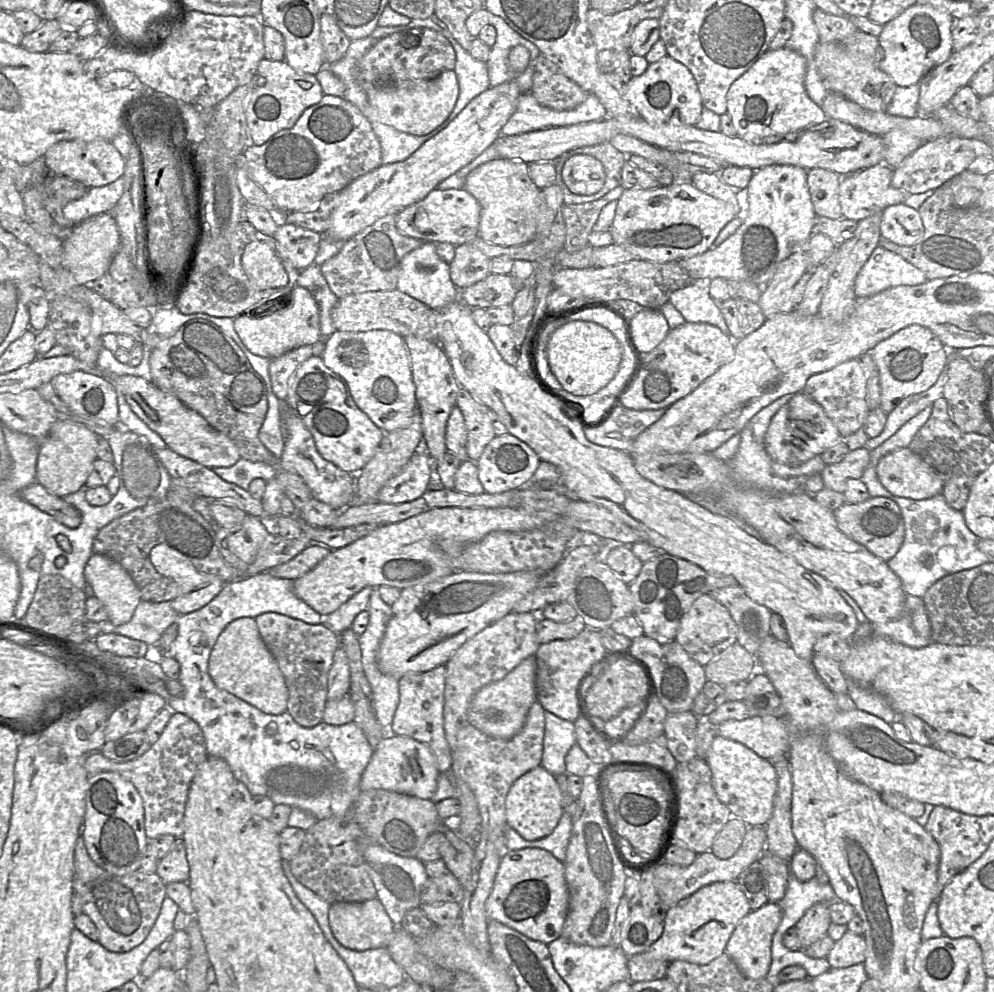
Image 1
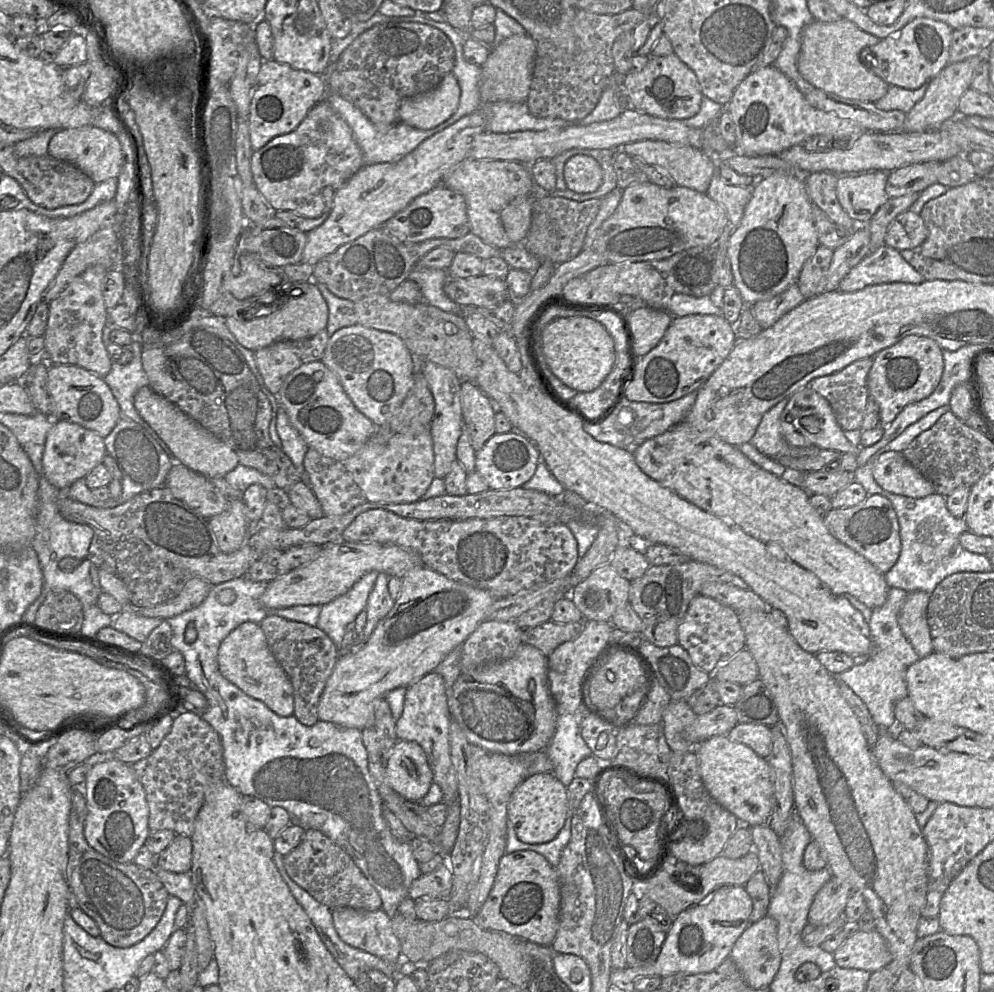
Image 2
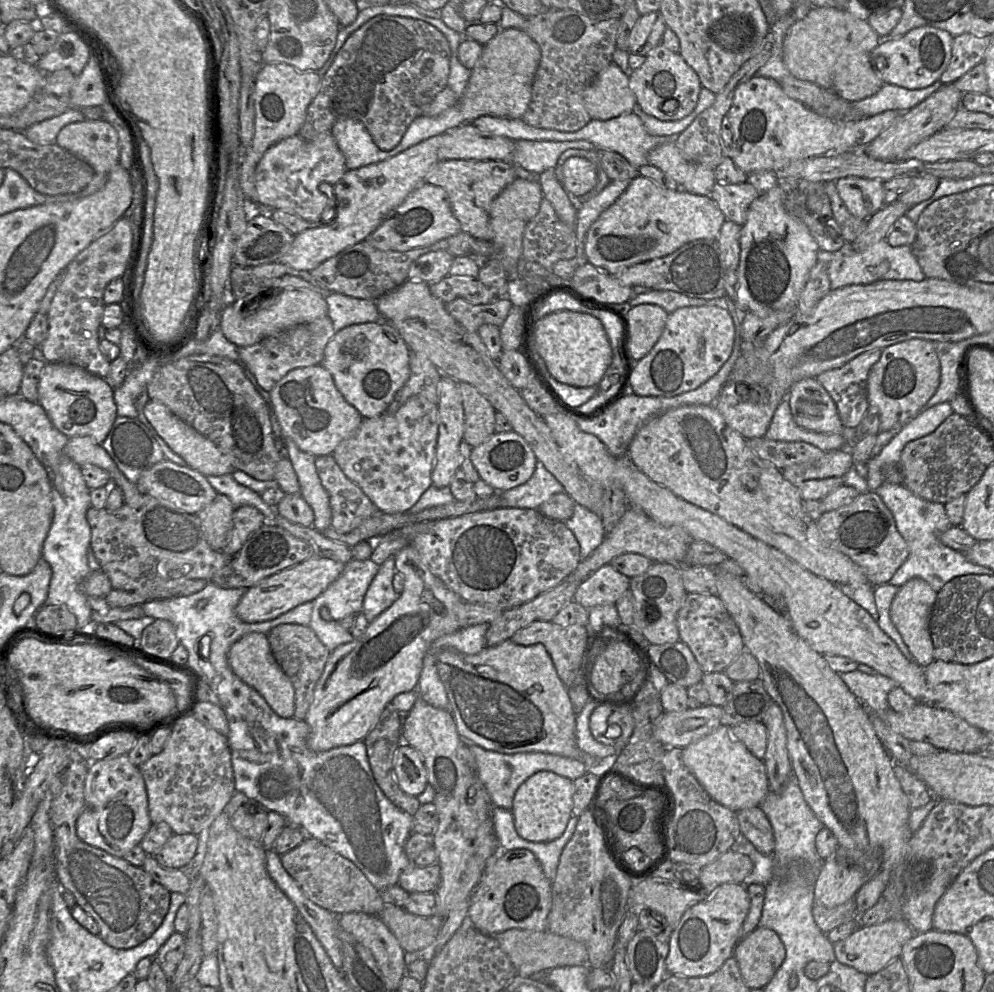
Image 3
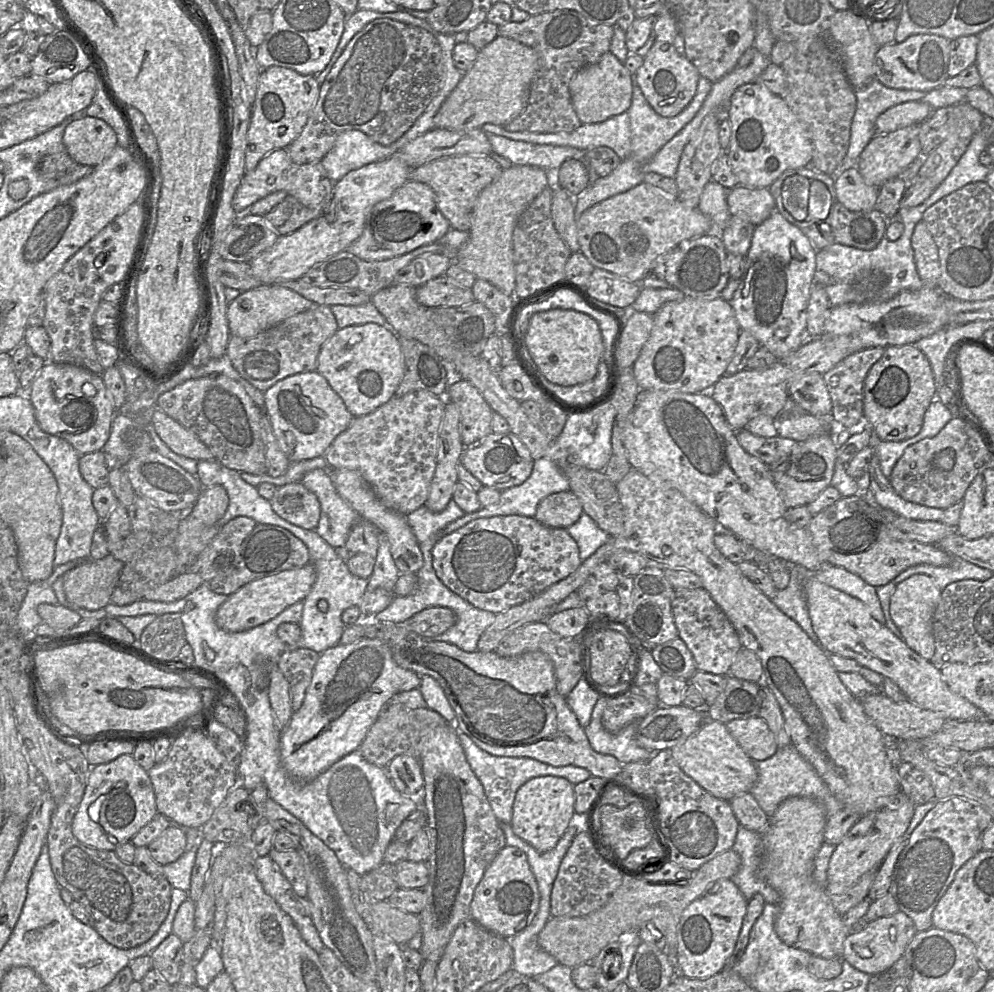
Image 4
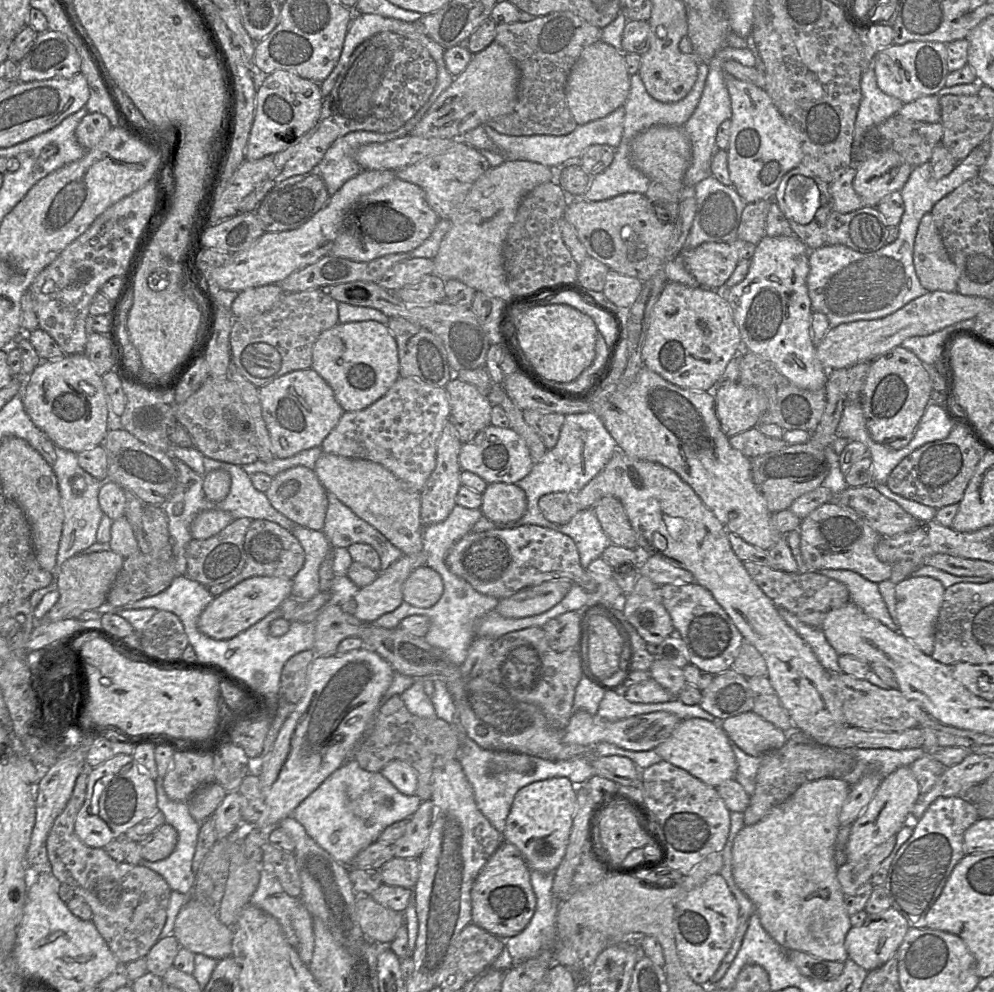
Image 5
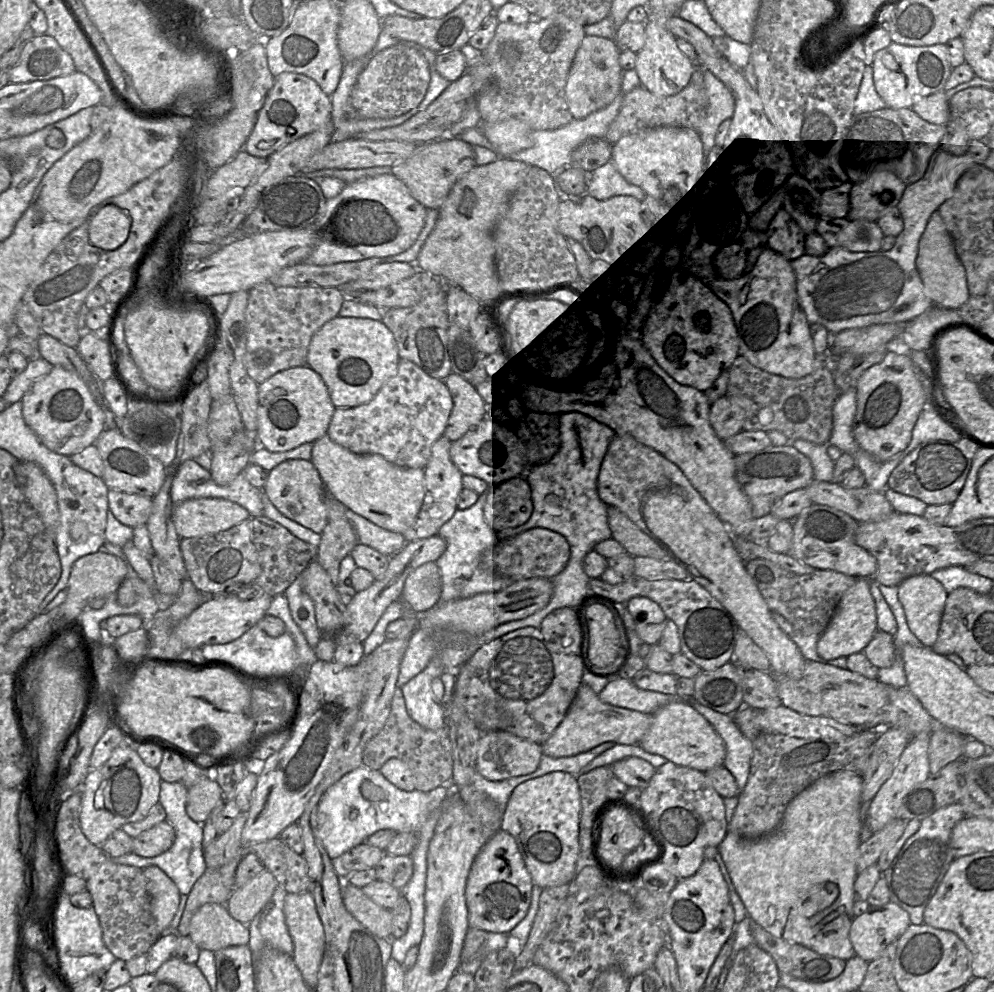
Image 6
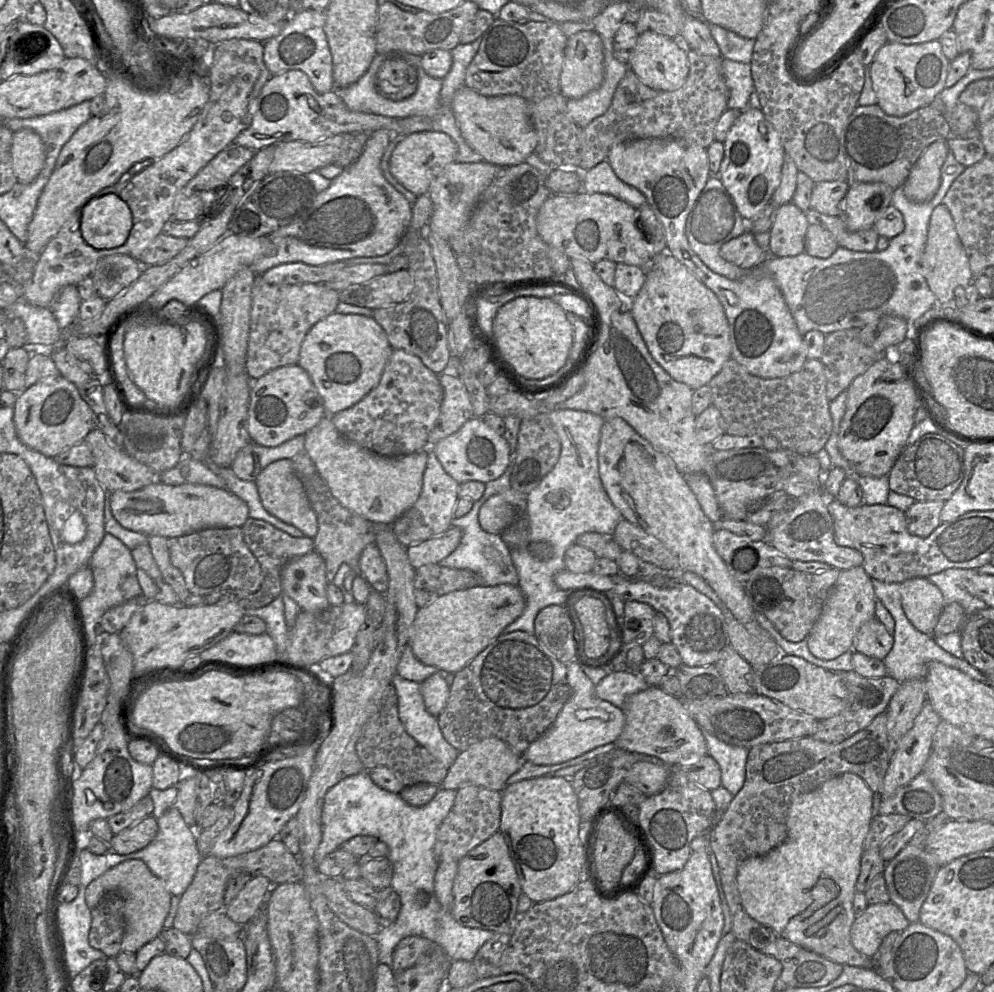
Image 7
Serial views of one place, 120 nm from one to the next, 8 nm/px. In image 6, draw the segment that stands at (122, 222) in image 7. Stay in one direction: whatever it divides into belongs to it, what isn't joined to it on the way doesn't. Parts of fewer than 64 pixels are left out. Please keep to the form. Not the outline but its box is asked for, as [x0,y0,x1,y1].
[89,205,131,251]

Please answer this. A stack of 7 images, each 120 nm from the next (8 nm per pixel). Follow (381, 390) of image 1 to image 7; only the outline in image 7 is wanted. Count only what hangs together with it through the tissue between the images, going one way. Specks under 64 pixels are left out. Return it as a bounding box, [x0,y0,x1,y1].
[298,312,392,415]

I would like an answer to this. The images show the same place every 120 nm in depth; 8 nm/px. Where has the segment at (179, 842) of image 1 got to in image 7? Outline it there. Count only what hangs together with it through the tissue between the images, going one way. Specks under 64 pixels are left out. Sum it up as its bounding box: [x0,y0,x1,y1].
[109,816,158,855]

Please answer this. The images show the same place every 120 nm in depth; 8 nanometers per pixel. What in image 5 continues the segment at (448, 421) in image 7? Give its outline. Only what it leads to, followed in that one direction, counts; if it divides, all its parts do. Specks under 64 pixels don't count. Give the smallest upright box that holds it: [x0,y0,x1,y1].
[445,378,492,443]

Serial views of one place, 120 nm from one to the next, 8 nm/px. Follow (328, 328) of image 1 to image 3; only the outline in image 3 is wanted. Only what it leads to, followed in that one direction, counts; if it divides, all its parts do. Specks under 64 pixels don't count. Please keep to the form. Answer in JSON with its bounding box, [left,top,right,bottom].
[326,292,384,333]

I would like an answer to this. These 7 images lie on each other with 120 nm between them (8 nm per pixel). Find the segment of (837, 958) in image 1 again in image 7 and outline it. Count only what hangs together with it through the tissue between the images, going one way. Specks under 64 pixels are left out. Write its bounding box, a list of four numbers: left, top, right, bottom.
[851,902,909,958]

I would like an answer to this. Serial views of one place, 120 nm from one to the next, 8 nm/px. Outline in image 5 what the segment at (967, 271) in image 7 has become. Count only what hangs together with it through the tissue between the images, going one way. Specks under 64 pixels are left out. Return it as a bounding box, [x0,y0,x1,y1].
[913,212,958,292]

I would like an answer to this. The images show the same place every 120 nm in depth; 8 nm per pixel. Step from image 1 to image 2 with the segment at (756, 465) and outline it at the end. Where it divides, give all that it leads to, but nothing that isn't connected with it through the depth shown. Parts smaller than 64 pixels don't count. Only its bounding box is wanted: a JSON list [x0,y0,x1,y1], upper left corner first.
[750,397,818,459]

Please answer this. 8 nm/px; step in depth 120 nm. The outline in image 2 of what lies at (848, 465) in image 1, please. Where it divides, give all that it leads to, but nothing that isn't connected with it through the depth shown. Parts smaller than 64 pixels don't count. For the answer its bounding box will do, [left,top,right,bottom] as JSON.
[802,453,858,498]

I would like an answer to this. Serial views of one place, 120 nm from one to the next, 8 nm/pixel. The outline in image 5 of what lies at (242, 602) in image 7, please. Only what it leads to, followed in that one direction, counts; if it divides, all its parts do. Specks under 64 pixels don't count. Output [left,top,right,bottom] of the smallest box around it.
[207,519,305,597]

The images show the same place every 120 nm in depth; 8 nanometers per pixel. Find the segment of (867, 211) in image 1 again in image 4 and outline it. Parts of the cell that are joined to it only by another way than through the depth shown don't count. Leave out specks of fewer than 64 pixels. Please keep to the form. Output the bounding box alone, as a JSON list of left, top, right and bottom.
[834,165,879,211]

